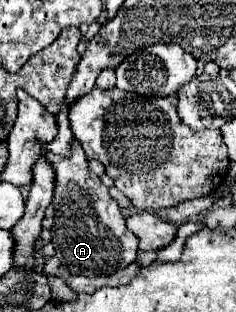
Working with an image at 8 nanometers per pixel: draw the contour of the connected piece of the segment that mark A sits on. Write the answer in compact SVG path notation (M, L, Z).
M74 140L70 156L56 156L44 152L44 156L56 168L56 194L54 194L54 224L52 244L56 256L70 270L70 274L82 276L108 276L120 268L126 268L136 260L138 240L134 232L126 228L120 206L108 194L108 188L96 174L88 170L86 154Z

